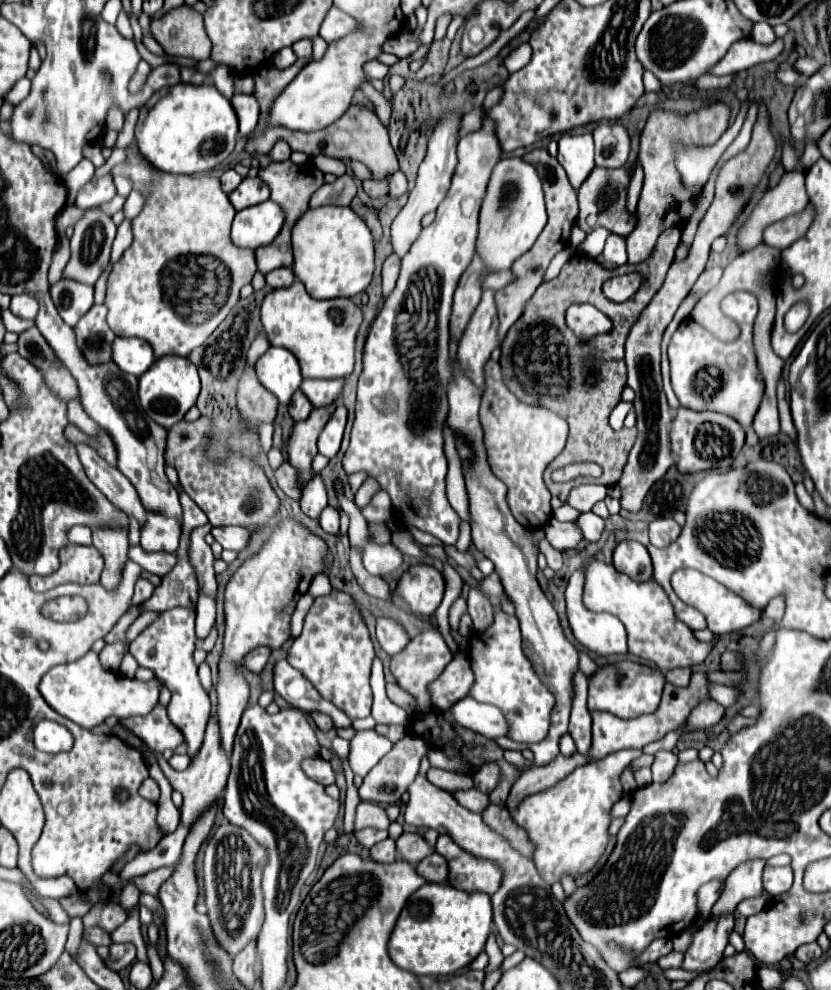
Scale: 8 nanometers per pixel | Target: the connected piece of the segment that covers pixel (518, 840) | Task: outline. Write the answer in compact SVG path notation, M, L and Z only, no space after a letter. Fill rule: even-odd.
M488 805L484 811L482 811L482 819L494 829L498 831L500 835L504 833L504 837L512 843L514 849L518 849L522 855L526 857L532 857L532 851L534 851L534 845L528 841L526 833L518 829L518 825L510 819L510 813L506 807L500 807L500 805Z

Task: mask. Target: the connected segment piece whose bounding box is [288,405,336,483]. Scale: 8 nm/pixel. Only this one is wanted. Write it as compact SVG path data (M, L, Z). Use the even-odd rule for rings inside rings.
M328 405L328 409L314 409L308 415L308 419L296 423L292 429L292 435L288 441L288 455L290 455L290 463L298 469L302 483L310 481L314 475L310 463L312 463L314 455L318 453L316 439L318 439L320 431L324 429L324 425L328 423L334 409L336 409L336 405Z

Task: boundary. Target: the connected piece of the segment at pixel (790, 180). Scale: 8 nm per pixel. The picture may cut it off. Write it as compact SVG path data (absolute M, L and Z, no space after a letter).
M784 173L774 189L768 189L758 201L758 221L780 221L792 213L802 211L808 205L804 189L804 173Z

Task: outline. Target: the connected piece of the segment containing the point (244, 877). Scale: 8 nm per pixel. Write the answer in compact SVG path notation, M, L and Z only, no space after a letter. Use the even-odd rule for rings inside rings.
M222 823L208 839L204 853L204 887L206 905L212 929L220 945L236 955L248 941L252 941L264 921L264 897L260 889L262 869L268 863L264 845L260 845L246 829L232 823Z

